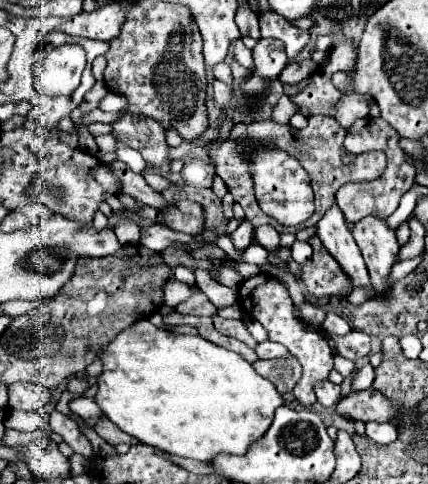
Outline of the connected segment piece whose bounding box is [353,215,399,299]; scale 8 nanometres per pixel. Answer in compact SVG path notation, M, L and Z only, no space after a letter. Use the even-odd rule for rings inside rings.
M369 215L361 219L361 223L355 223L353 237L369 269L375 297L383 299L391 291L387 277L399 257L399 243L395 239L395 233L385 227L383 219L373 219L373 215Z

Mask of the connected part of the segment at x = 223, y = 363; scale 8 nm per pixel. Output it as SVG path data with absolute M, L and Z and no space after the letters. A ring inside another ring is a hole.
M147 319L133 323L133 327L117 335L99 357L103 359L103 373L97 379L99 391L95 401L101 411L123 433L171 455L205 463L211 463L221 453L245 455L249 447L267 433L275 409L285 405L285 397L277 393L275 385L259 377L251 363L245 363L237 353L217 347L199 335L161 331Z

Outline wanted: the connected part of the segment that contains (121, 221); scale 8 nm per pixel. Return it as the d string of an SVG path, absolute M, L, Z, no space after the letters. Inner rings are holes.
M123 213L117 217L117 223L115 223L115 235L119 239L121 245L137 245L139 243L139 227L137 223L131 219L129 213Z

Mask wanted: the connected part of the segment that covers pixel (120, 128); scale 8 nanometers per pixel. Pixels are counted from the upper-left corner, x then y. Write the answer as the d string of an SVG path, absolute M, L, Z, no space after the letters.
M123 117L121 121L113 123L113 137L127 143L129 147L143 151L145 159L155 163L163 163L167 159L169 145L165 143L163 127L151 119L141 117Z

